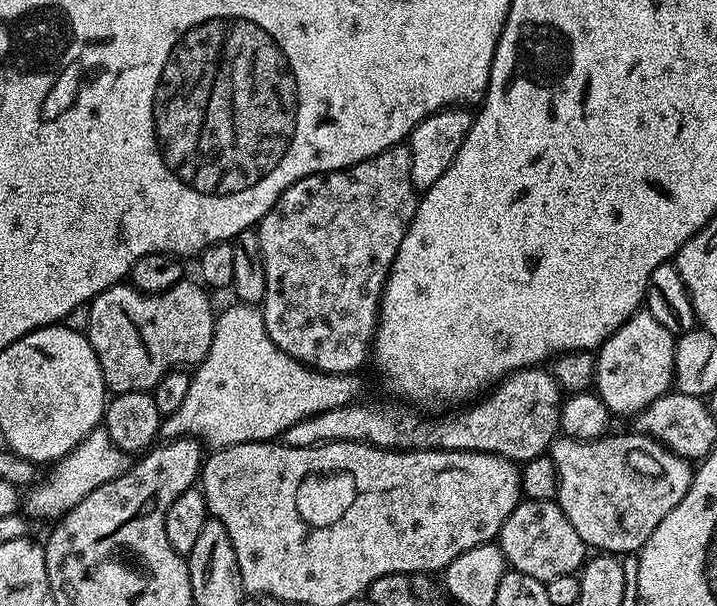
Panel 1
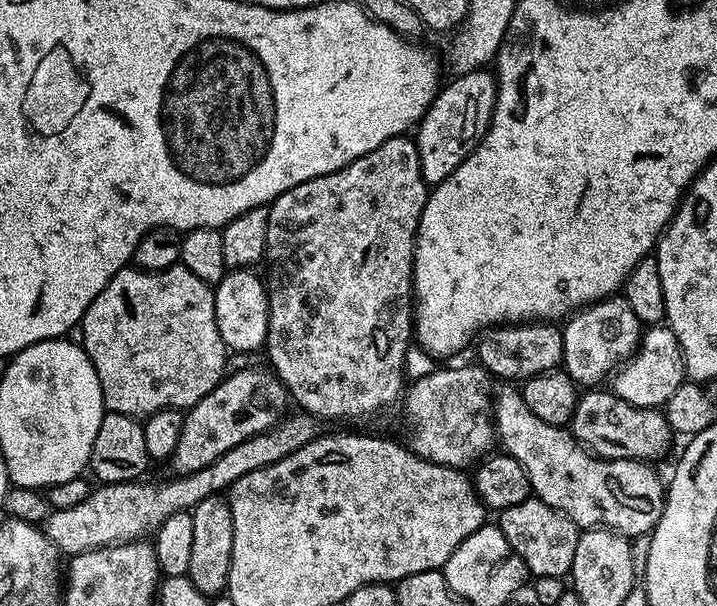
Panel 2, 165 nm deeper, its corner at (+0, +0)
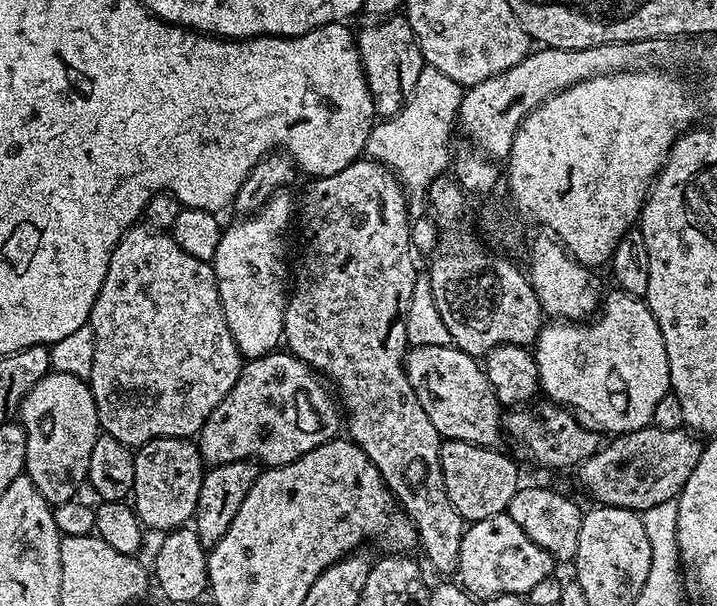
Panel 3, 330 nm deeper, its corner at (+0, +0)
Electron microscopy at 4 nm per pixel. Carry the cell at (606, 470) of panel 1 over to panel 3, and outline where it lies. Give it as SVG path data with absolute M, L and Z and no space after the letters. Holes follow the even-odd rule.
M451 343L418 345L409 347L404 361L404 369L408 371L410 386L414 386L414 394L418 394L418 402L422 402L422 410L426 410L426 418L430 418L430 423L434 425L434 430L438 430L440 437L444 440L461 440L485 446L499 445L500 432L502 436L502 406L477 357L466 354Z

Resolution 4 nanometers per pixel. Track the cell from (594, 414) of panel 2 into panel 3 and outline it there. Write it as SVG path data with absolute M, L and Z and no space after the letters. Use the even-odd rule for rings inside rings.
M563 406L553 407L553 412L545 416L531 416L528 410L512 410L506 416L506 432L513 436L528 451L528 456L536 464L545 464L548 468L572 468L581 465L602 447L599 432L582 426L569 409Z

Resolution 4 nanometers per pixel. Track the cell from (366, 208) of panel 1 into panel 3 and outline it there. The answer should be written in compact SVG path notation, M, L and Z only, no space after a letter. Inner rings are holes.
M371 158L355 160L353 164L346 166L346 170L338 170L338 174L329 176L317 176L311 183L312 185L301 194L300 200L298 196L298 224L300 220L300 240L304 245L300 248L300 269L297 272L295 269L294 283L290 288L288 304L284 308L283 339L286 341L287 351L297 356L304 364L309 364L312 371L323 377L334 389L343 415L346 417L347 435L352 443L357 444L368 455L370 462L374 462L378 474L384 479L384 485L392 491L396 503L415 524L418 548L419 551L424 551L429 566L437 568L440 572L455 573L458 566L458 550L462 546L466 522L458 514L458 510L454 510L454 502L450 502L446 494L446 482L442 478L442 462L440 461L442 437L438 434L438 430L434 430L430 418L426 418L426 410L422 410L422 402L418 402L418 394L414 394L414 386L410 386L408 371L404 369L406 353L410 347L407 340L407 314L418 273L415 260L417 257L414 255L412 246L413 221L408 220L409 197L395 172L387 168L385 164L380 164Z

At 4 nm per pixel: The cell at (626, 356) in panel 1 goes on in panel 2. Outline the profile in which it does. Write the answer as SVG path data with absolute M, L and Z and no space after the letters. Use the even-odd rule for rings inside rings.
M617 294L607 296L605 300L597 300L567 317L562 331L563 371L578 386L600 386L604 379L605 383L625 360L635 354L640 346L642 325L638 314L630 310L624 295Z

